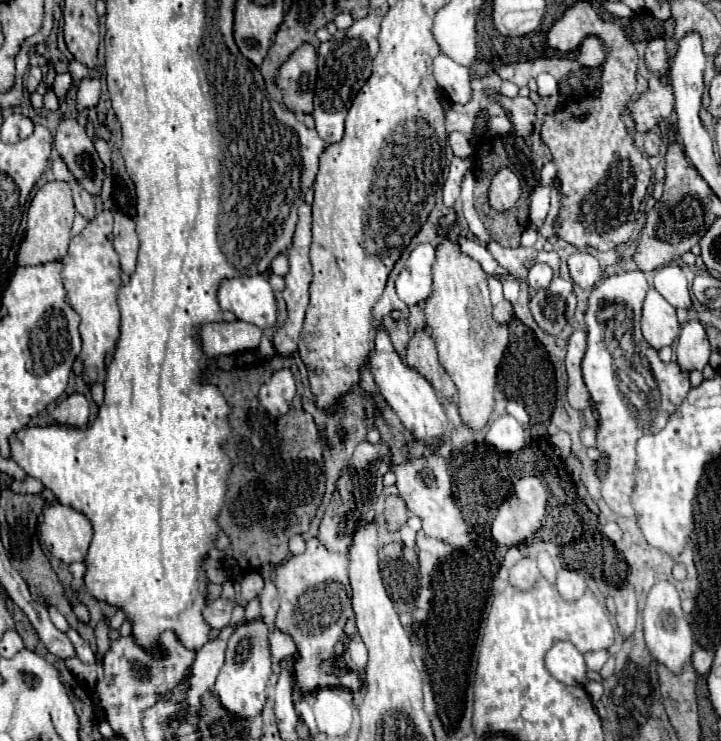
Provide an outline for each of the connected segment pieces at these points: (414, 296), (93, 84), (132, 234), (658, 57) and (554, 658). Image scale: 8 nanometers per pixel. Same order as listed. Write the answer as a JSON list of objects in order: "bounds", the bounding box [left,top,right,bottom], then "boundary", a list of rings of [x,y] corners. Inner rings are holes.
[{"bounds":[396,245,434,305],"boundary":[[[416,245],[410,253],[406,265],[402,267],[396,279],[396,293],[406,305],[416,305],[426,301],[432,293],[432,263],[434,263],[434,245]]]},{"bounds":[78,79,100,109],"boundary":[[[82,79],[80,89],[78,89],[78,109],[94,107],[100,99],[100,81],[98,79]]]},{"bounds":[114,213,138,275],"boundary":[[[116,213],[114,217],[114,249],[120,255],[122,271],[126,275],[132,275],[138,257],[138,235],[134,221],[122,213]]]},{"bounds":[644,39,668,73],"boundary":[[[662,39],[648,43],[644,61],[646,61],[648,69],[652,69],[656,73],[666,73],[668,71],[668,65],[666,65],[666,49],[664,49],[664,41]]]},{"bounds":[546,641,590,687],"boundary":[[[566,641],[552,645],[552,649],[546,653],[546,667],[564,685],[584,687],[590,681],[584,655]]]}]

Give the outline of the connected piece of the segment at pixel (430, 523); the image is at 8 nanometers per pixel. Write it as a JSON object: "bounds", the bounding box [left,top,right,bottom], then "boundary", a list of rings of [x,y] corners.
{"bounds":[390,453,472,549],"boundary":[[[430,453],[414,459],[406,459],[400,465],[392,465],[390,471],[396,475],[396,487],[400,497],[406,501],[406,507],[412,515],[420,517],[422,529],[426,535],[444,539],[446,543],[462,549],[472,547],[472,527],[466,525],[458,507],[452,503],[448,459],[440,453]]]}

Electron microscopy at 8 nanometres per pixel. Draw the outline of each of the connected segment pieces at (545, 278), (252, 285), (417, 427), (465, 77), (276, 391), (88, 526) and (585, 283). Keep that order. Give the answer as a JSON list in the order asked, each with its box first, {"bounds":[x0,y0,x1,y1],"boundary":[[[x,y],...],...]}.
[{"bounds":[528,263,552,289],"boundary":[[[534,263],[528,271],[528,283],[530,283],[530,289],[542,289],[542,287],[548,287],[550,281],[552,281],[552,269],[544,263]]]},{"bounds":[218,275,278,329],"boundary":[[[266,275],[224,279],[218,287],[218,303],[222,311],[232,311],[236,319],[260,329],[274,327],[278,317],[274,291],[270,289]]]},{"bounds":[368,325,446,443],"boundary":[[[378,325],[378,329],[376,329],[374,349],[372,349],[370,357],[368,357],[368,367],[370,367],[372,375],[374,375],[374,381],[378,385],[380,395],[386,399],[386,403],[398,415],[402,425],[416,439],[422,439],[426,443],[434,443],[446,433],[446,415],[444,415],[444,409],[442,409],[432,385],[428,383],[428,379],[424,375],[420,375],[416,369],[408,367],[400,359],[400,355],[396,353],[396,349],[394,349],[394,345],[390,341],[390,333],[388,333],[388,329],[384,325]]]},{"bounds":[434,55,472,105],"boundary":[[[438,55],[434,59],[434,75],[438,85],[448,93],[452,103],[466,105],[472,99],[470,87],[470,69],[454,63],[446,55]]]},{"bounds":[260,375,294,415],"boundary":[[[272,375],[260,388],[260,403],[272,415],[284,415],[294,399],[294,375]]]},{"bounds":[42,503,92,561],"boundary":[[[60,503],[46,507],[42,539],[48,551],[60,561],[84,561],[92,535],[92,523],[84,513]]]},{"bounds":[568,251,602,289],"boundary":[[[586,251],[574,253],[568,259],[568,269],[570,269],[574,283],[578,283],[582,289],[592,289],[602,279],[602,269],[600,269],[596,257],[592,257]]]}]

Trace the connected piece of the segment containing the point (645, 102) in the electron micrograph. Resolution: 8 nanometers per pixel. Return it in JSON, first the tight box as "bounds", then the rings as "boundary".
{"bounds":[632,77,674,129],"boundary":[[[658,77],[650,79],[648,93],[640,95],[632,105],[632,117],[636,123],[636,129],[642,127],[650,129],[658,125],[660,119],[668,119],[674,109],[674,95],[670,85],[662,85]]]}

